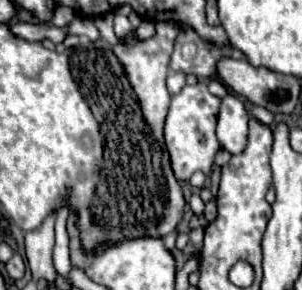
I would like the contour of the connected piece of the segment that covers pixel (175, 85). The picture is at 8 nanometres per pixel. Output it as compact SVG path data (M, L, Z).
M170 72L166 84L168 84L170 94L176 94L176 92L180 92L182 86L186 84L186 74L184 74L184 72Z

